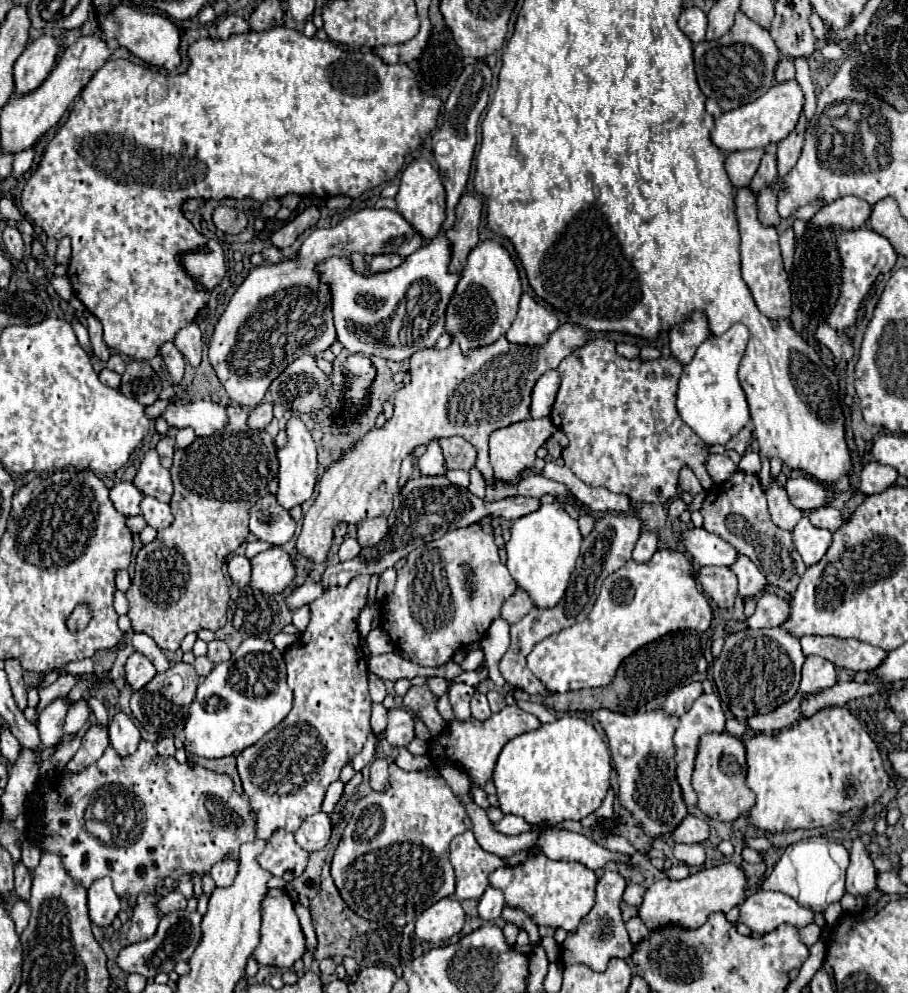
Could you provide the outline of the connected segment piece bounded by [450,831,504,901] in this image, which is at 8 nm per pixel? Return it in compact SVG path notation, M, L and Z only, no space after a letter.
M466 831L456 835L450 843L450 863L456 871L456 897L464 899L480 899L486 891L488 875L502 867L504 861L492 853L486 853L474 833Z

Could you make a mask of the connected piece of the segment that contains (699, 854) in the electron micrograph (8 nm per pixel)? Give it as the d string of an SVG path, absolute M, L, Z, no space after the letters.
M676 843L676 845L674 845L674 857L676 857L680 863L688 865L688 867L702 867L702 865L704 865L704 859L706 859L704 849L702 849L702 845L698 845L698 843L694 843L694 845Z

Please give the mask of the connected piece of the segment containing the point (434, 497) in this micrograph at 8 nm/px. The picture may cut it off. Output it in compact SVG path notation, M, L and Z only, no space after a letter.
M444 475L412 477L406 481L400 495L396 497L392 515L388 517L390 531L388 531L386 539L378 547L364 547L358 553L358 557L354 557L350 561L326 567L326 571L322 575L322 587L324 589L338 587L338 585L344 587L362 573L368 573L368 575L378 573L380 575L382 571L386 571L388 567L394 567L400 559L404 559L410 551L418 549L420 545L440 539L448 531L456 531L456 529L468 527L472 523L478 523L482 517L500 517L506 521L514 521L522 515L536 511L538 507L540 507L540 501L532 499L532 497L516 497L516 499L502 499L502 501L488 503L488 501L472 495L468 489L452 485Z

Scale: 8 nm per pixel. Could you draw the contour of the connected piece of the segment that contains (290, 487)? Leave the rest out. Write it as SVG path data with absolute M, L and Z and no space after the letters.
M296 415L288 421L286 433L288 433L288 443L286 443L286 447L278 449L278 459L280 459L278 483L280 483L280 487L278 487L276 499L284 509L292 509L312 497L314 483L316 483L316 445L312 441L308 429L304 427L302 419Z

